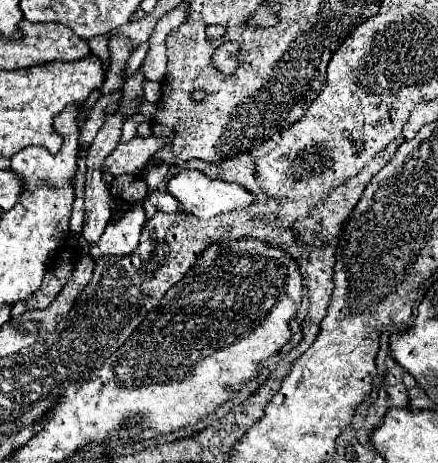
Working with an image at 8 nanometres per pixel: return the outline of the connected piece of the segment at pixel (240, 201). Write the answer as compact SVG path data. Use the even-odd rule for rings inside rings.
M182 169L180 175L176 175L174 179L168 181L168 193L178 199L182 211L196 215L200 219L210 219L210 217L216 217L216 215L222 215L222 213L228 213L234 209L244 209L254 203L254 195L248 189L244 189L242 185L226 183L220 179L214 181L214 179L208 179L200 171L188 171L188 169Z

